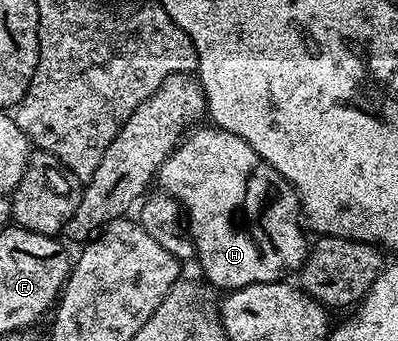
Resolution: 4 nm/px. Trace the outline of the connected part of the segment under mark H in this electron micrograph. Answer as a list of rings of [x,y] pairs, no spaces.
[[[202,125],[197,129],[191,130],[189,134],[183,138],[182,142],[167,159],[164,165],[159,169],[156,176],[156,183],[165,194],[174,196],[179,203],[182,204],[182,210],[188,216],[188,226],[190,233],[194,237],[194,249],[196,252],[196,263],[202,266],[202,271],[206,274],[205,282],[214,289],[226,287],[225,289],[237,289],[247,287],[248,285],[256,285],[257,283],[276,283],[287,278],[289,271],[297,272],[302,266],[302,262],[306,259],[308,250],[308,239],[302,236],[302,227],[298,224],[298,215],[300,219],[300,200],[294,187],[280,173],[276,173],[276,169],[272,169],[272,165],[268,165],[268,161],[264,161],[260,157],[260,153],[256,153],[256,149],[252,149],[252,145],[248,145],[248,141],[244,141],[240,137],[236,137],[227,131],[220,131],[213,125]]]

